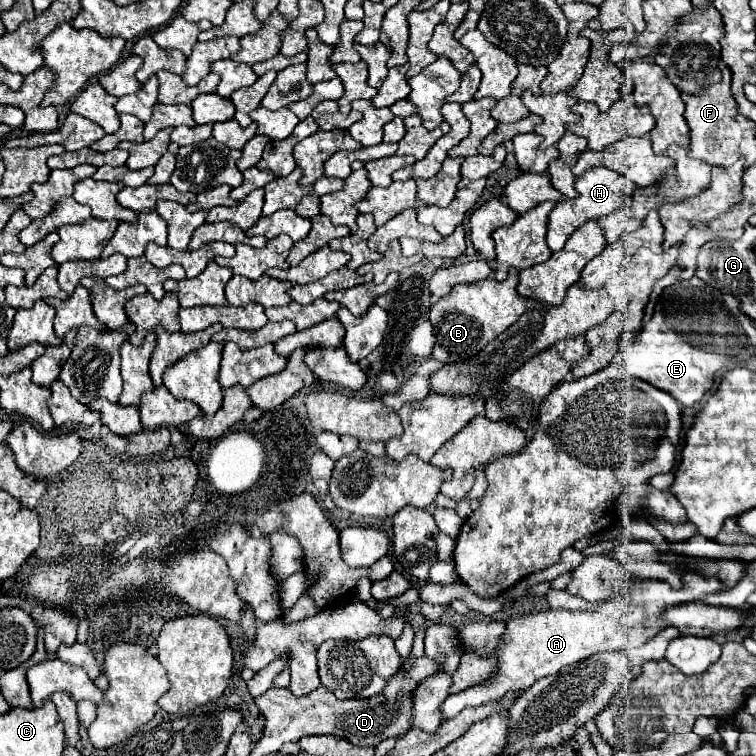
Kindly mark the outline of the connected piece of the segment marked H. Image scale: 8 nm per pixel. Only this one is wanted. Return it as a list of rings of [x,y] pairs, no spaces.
[[[603,166],[585,170],[585,172],[575,180],[575,186],[577,186],[579,196],[573,198],[573,200],[571,200],[571,198],[563,198],[561,202],[555,204],[555,208],[553,208],[551,214],[549,214],[547,246],[549,246],[553,252],[561,250],[561,248],[565,246],[567,238],[569,238],[583,222],[587,222],[587,220],[599,220],[601,216],[607,216],[607,214],[615,212],[615,210],[623,204],[623,200],[625,200],[627,196],[631,196],[631,192],[633,192],[633,184],[631,184],[625,176],[621,176],[621,174],[617,174],[617,172],[609,170],[609,168],[603,168]]]

